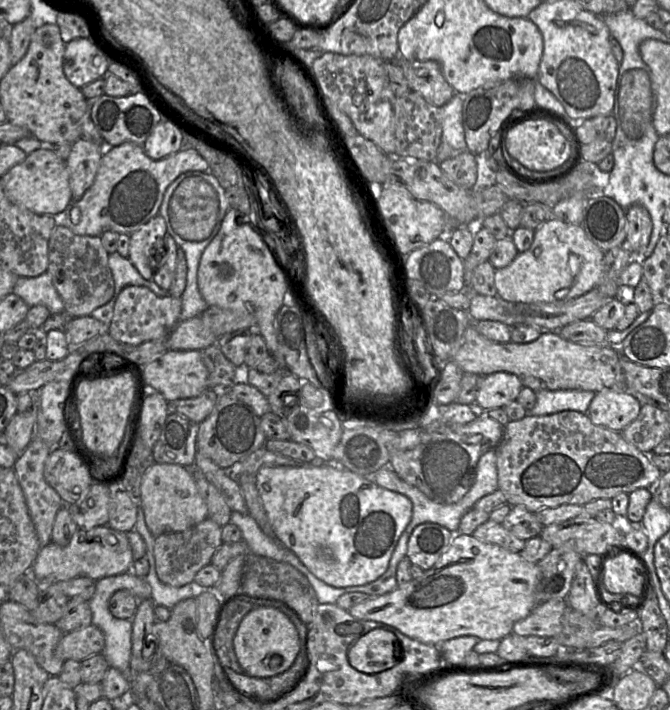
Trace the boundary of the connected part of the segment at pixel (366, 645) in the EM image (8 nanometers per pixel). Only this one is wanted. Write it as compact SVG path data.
M383 629L371 630L349 648L349 664L365 674L378 674L392 668L401 656L397 637Z

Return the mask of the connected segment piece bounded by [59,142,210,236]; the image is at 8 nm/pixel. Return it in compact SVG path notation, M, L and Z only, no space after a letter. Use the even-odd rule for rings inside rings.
M133 142L105 147L93 184L80 199L72 200L59 222L82 236L101 236L106 231L131 235L159 214L168 186L188 171L210 172L208 162L195 149L153 160L145 154L143 145Z

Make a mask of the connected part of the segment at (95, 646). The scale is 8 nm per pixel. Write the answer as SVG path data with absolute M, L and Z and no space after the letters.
M93 624L64 633L56 647L56 656L62 660L82 660L102 653L105 646L103 632Z

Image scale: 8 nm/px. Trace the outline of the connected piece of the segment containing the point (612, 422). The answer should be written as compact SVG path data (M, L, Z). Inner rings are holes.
M604 389L595 394L587 411L591 422L621 432L639 415L642 404L627 392Z

